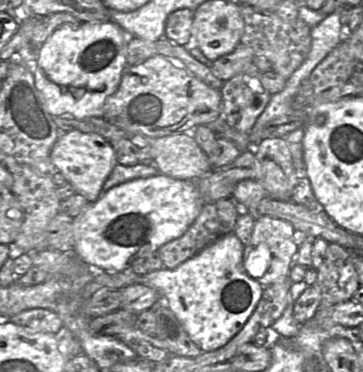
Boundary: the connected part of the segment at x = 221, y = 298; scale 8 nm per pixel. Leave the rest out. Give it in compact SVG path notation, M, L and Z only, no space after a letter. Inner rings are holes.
M234 232L226 234L211 243L174 269L163 267L159 270L150 270L140 279L140 283L155 289L166 300L169 308L175 314L190 339L202 352L210 352L223 347L243 328L257 306L264 289L245 270L244 245Z

